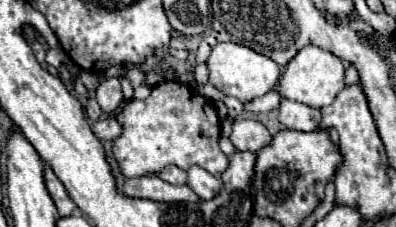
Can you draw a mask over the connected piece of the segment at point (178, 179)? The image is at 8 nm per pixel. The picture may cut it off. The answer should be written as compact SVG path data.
M175 165L165 167L165 169L159 173L159 177L161 177L163 181L171 183L171 185L185 185L185 183L187 183L187 171L183 171L183 169L175 167Z

